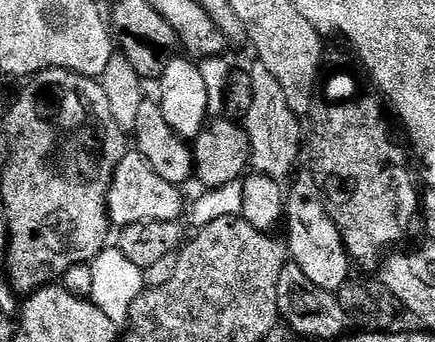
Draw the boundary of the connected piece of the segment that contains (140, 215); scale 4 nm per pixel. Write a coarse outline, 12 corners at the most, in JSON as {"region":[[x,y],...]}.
{"region":[[136,150],[114,172],[106,210],[119,229],[174,222],[182,191]]}

